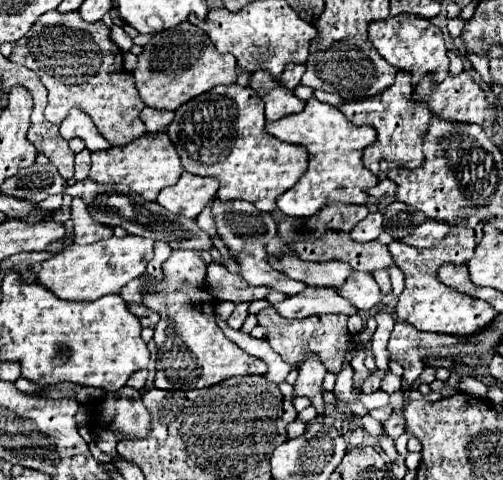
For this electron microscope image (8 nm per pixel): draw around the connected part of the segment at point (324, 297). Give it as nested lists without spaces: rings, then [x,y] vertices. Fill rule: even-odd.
[[[306,287],[298,295],[286,297],[282,303],[276,303],[274,309],[278,315],[286,319],[304,319],[312,315],[326,315],[326,313],[344,313],[344,315],[354,315],[354,307],[338,295],[334,287]]]

